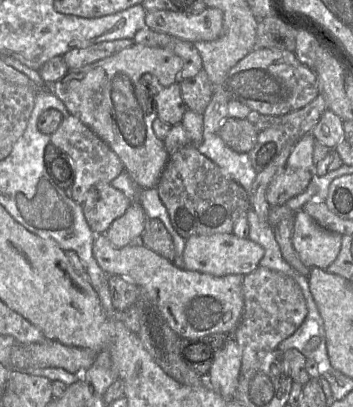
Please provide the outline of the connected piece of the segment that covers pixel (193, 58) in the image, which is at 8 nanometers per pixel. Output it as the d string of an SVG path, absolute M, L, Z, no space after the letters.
M158 33L158 46L172 51L183 60L184 66L180 73L180 80L193 78L203 70L203 60L194 43Z

